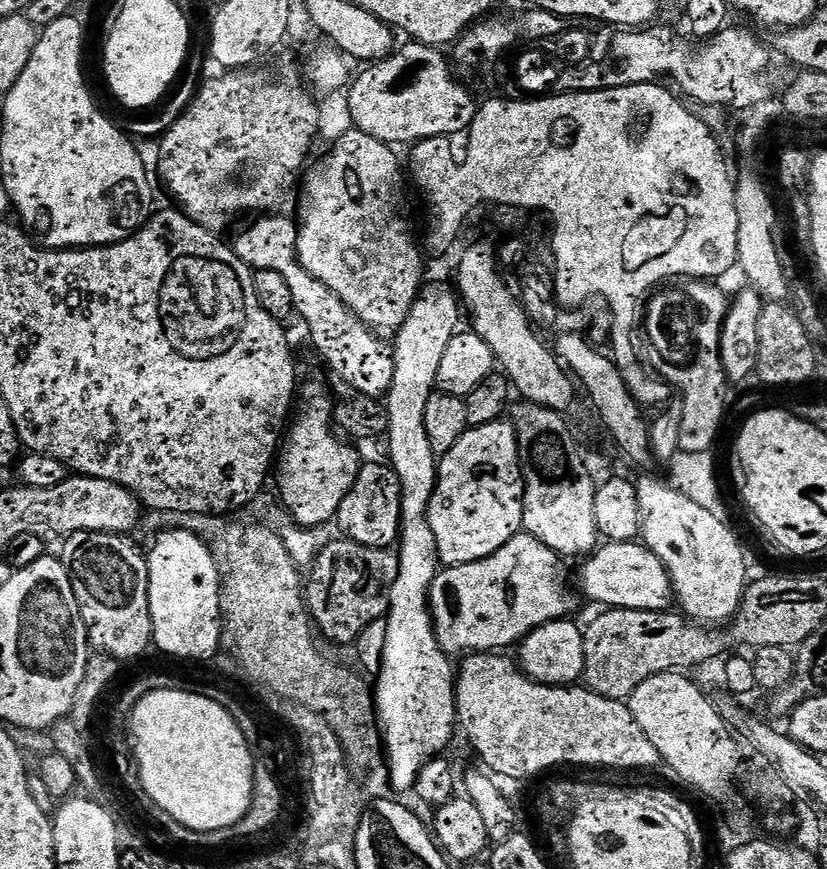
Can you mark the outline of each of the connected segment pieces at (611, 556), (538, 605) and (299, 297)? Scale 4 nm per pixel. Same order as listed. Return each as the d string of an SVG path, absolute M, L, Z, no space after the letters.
M608 542L597 547L596 551L583 561L584 569L580 572L579 591L592 600L601 600L608 608L644 608L648 612L667 612L673 607L674 593L672 579L663 562L640 542Z
M522 530L517 536L510 538L506 546L478 562L453 564L437 571L430 597L436 641L449 654L492 654L497 650L508 650L504 648L511 644L519 645L525 636L544 624L571 617L571 612L576 608L577 593L574 588L572 593L572 588L568 585L564 564L562 557L550 550L550 546Z
M264 214L257 224L252 224L234 243L237 256L253 270L268 269L277 271L286 278L290 286L295 304L295 315L304 319L308 332L312 335L312 344L324 355L324 360L353 388L364 396L387 397L390 386L394 382L394 362L396 349L391 343L385 342L368 328L348 308L346 302L336 293L327 288L316 276L303 268L300 257L296 254L296 234L298 224L295 219L287 220L280 214Z

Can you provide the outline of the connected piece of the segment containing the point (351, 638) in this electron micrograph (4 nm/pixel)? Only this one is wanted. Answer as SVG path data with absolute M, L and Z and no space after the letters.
M347 538L339 539L331 539L322 551L315 553L310 564L312 573L306 576L306 603L321 637L352 646L364 630L387 617L388 596L400 558L387 548L371 548Z

